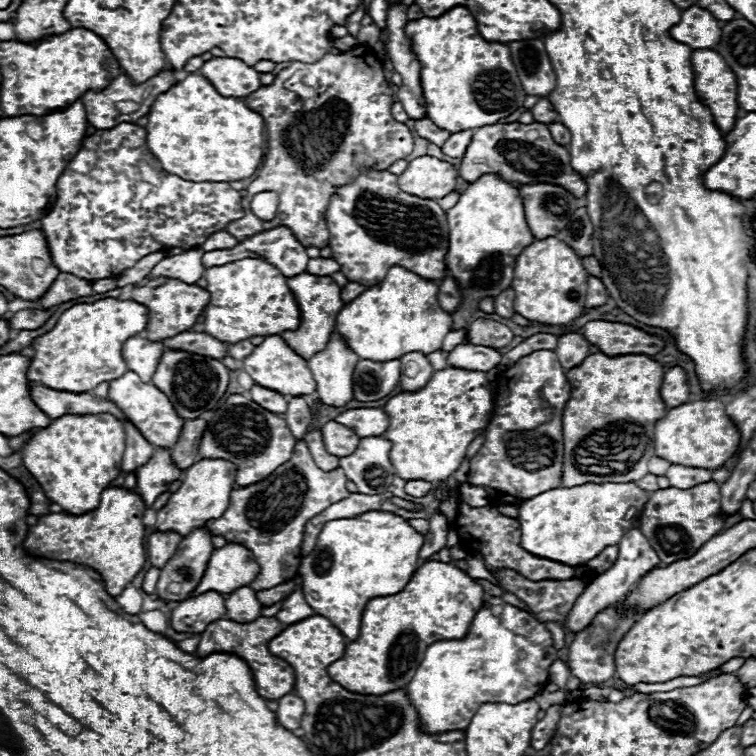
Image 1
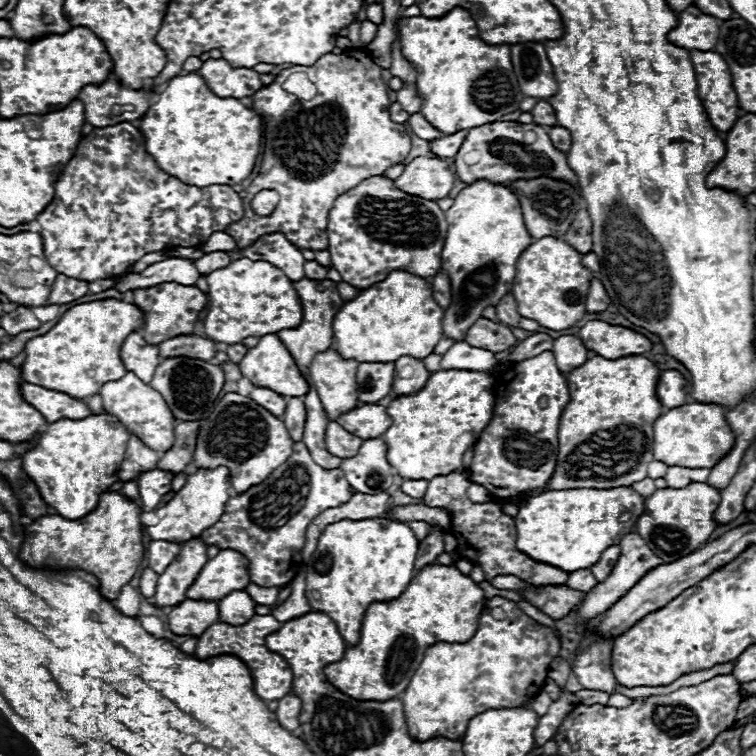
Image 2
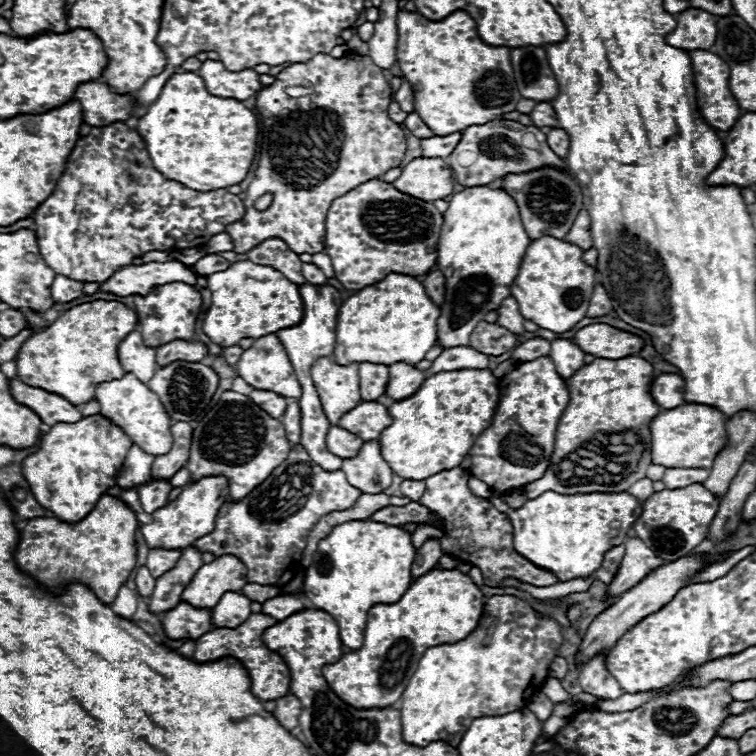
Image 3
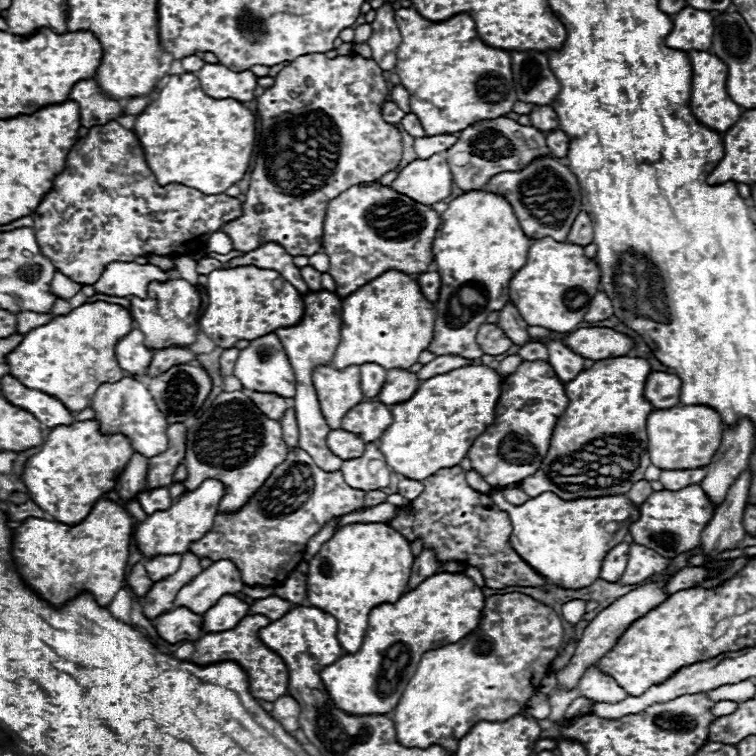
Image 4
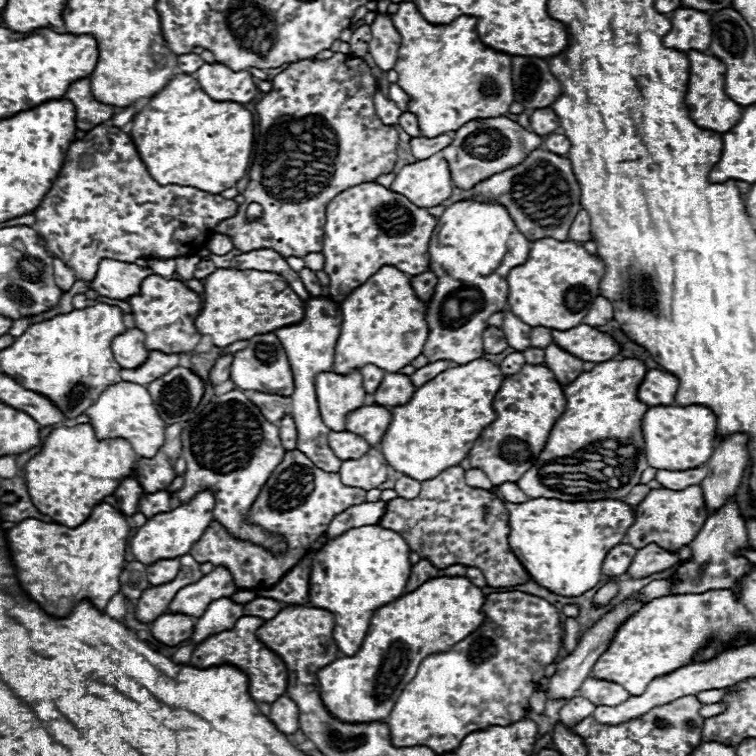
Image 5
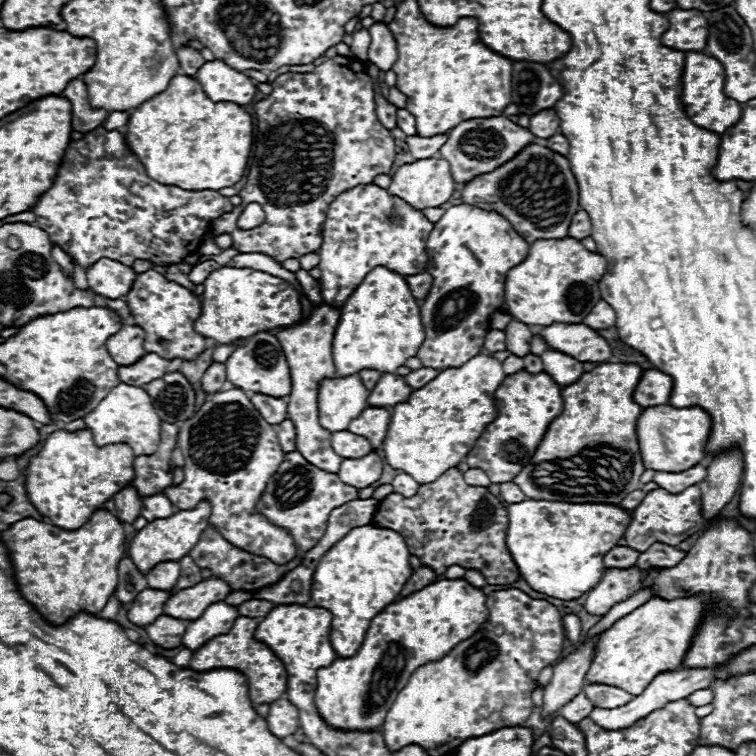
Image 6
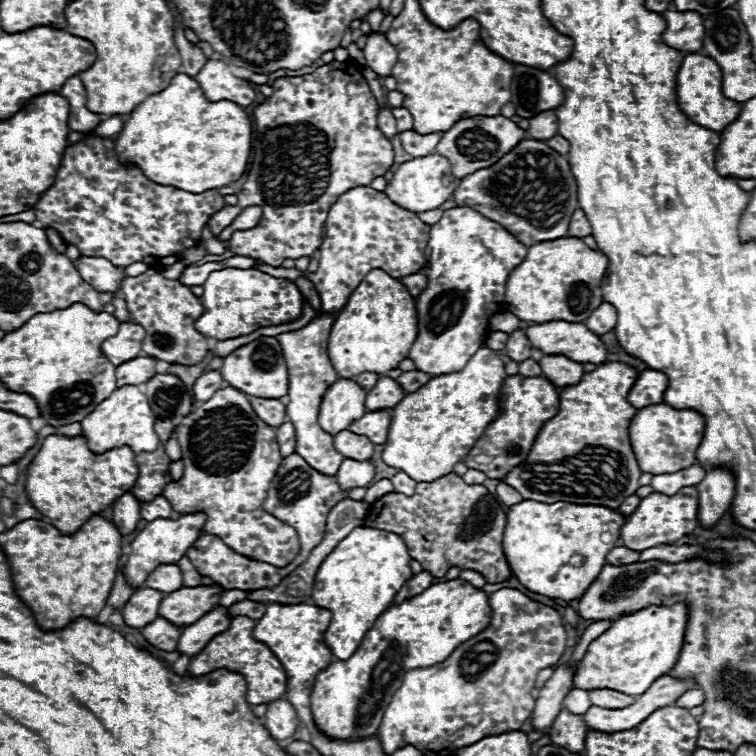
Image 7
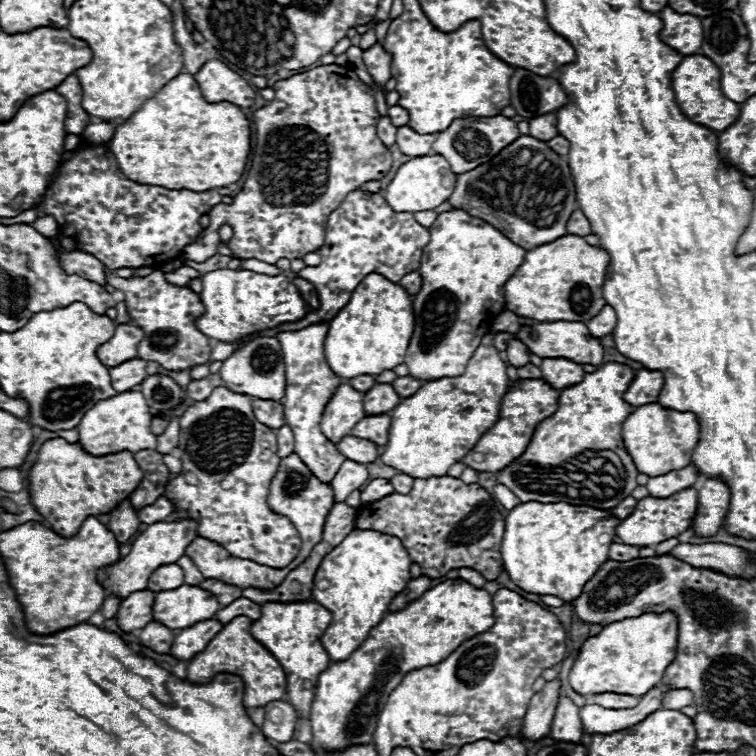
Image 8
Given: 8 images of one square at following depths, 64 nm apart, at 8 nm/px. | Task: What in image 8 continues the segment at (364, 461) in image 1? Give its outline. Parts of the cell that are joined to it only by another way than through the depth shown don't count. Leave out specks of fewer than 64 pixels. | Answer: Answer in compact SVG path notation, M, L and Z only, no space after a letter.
M344 460L340 472L336 472L332 480L332 488L336 494L336 502L344 502L354 488L362 488L368 482L366 464L356 464L354 460Z

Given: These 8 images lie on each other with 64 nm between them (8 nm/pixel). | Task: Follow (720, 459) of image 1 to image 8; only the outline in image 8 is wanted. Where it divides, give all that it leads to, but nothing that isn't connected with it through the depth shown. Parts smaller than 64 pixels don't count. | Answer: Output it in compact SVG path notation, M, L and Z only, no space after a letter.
M644 404L626 418L622 436L638 472L660 476L664 472L684 468L692 462L692 452L700 440L700 422L692 412L676 412L660 404Z

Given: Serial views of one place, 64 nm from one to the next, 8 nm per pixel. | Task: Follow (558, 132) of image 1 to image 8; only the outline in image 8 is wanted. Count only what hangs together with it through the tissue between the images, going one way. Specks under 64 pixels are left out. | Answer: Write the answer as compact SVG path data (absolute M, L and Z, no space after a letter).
M554 136L554 138L552 138L552 140L548 140L546 144L548 144L548 146L550 146L550 148L556 152L556 154L560 154L560 156L564 156L564 158L568 156L570 142L568 142L566 138L562 138L562 136Z

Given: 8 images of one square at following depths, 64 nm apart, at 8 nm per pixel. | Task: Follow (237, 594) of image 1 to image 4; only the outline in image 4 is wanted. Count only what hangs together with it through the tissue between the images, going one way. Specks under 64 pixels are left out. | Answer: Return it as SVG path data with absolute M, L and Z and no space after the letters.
M226 594L210 610L206 610L202 630L222 632L224 628L236 628L244 616L248 616L248 604L234 594Z

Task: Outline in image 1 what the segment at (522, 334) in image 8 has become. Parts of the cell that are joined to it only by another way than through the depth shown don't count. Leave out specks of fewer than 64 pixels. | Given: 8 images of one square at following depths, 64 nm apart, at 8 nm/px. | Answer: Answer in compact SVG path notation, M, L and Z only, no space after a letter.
M594 320L584 326L582 334L590 344L596 344L608 356L620 356L620 354L654 356L666 346L666 340L662 336L648 334L636 326L622 322Z

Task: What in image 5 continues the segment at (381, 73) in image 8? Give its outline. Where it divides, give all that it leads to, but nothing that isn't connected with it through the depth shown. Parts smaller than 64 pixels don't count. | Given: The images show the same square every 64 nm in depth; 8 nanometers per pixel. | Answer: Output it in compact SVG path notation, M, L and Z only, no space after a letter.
M388 12L376 14L376 20L370 24L372 40L368 42L368 52L374 58L380 70L392 70L396 64L398 48L400 48L400 34L392 24L392 16Z

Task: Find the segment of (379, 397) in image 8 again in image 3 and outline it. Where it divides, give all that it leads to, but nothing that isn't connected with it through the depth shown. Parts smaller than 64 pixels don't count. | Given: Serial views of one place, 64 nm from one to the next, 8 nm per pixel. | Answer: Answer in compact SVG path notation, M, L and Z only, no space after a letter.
M396 362L390 366L390 380L388 380L386 396L390 396L392 400L404 400L412 396L412 392L416 392L416 388L420 388L424 380L426 380L424 372L418 370L416 366Z

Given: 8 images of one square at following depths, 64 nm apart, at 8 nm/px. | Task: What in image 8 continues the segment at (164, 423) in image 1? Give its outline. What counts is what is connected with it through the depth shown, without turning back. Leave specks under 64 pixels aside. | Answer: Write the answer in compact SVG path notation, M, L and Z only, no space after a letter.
M126 390L106 400L100 400L94 408L90 408L84 414L84 420L78 424L78 432L80 432L78 442L92 456L104 456L120 450L130 450L130 452L154 450L158 440L150 430L150 422L152 422L152 414L144 394L136 390Z

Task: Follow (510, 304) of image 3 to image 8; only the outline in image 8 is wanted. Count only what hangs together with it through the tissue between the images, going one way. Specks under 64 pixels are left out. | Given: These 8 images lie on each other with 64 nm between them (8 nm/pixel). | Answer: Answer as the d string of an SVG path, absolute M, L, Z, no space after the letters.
M512 338L512 340L508 342L506 354L508 354L508 362L510 362L512 366L516 366L516 368L520 368L520 366L524 366L524 364L530 362L530 360L528 360L530 350L528 350L518 338Z

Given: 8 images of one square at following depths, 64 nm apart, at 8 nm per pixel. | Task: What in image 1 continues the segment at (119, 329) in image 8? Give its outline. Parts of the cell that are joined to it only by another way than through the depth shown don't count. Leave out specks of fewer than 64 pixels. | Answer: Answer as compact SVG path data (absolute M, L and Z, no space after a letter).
M132 336L122 346L122 356L126 360L128 370L136 372L140 376L140 380L144 380L144 382L152 380L156 366L160 364L162 352L164 352L162 340L152 342L142 336Z

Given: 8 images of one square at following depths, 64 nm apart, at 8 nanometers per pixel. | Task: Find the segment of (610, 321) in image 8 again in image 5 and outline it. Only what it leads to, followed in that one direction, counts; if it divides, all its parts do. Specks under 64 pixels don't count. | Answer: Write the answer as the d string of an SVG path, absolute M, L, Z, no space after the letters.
M598 296L598 298L594 300L594 304L592 304L588 316L584 316L582 324L588 324L588 326L602 326L602 324L606 324L608 320L614 318L612 314L614 314L614 312L612 312L610 300L604 298L604 296Z

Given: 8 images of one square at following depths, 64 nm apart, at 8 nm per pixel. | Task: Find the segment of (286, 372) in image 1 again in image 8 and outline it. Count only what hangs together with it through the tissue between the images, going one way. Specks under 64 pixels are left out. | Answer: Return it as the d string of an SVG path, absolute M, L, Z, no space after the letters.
M256 338L246 346L238 348L232 356L228 356L222 362L222 368L218 374L230 390L248 394L260 400L280 400L286 392L286 370L284 370L280 342L276 338Z

